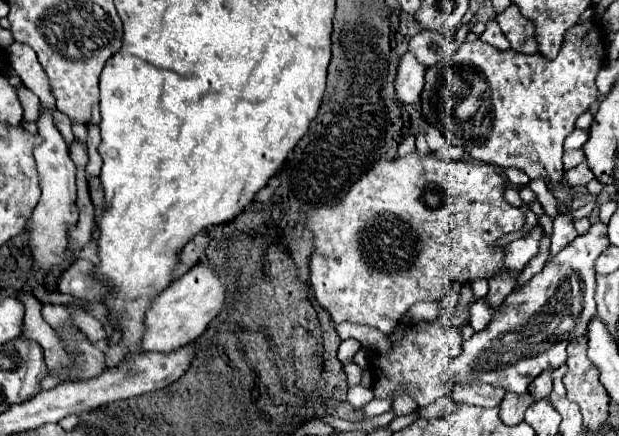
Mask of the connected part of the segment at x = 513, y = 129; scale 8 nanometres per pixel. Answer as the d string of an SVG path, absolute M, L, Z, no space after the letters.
M595 20L567 30L559 56L551 62L541 54L499 52L483 40L463 42L453 56L425 72L421 110L449 144L463 146L473 160L519 168L531 180L543 178L559 204L571 208L575 188L563 182L563 140L573 132L575 120L599 100L595 76L603 58L603 28Z

